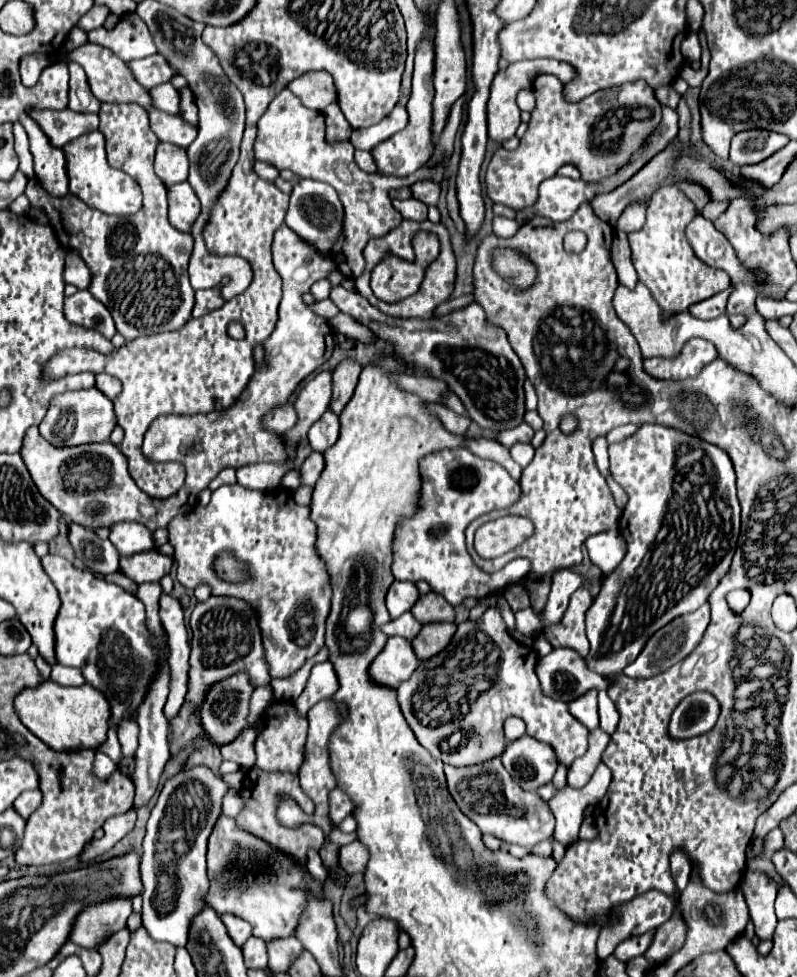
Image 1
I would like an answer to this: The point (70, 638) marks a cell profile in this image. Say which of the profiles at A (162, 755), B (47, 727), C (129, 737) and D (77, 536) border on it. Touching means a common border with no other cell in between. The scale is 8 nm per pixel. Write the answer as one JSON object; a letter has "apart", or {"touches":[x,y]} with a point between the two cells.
{"A":{"touches":[150,686]},"B":{"touches":[104,697]},"C":{"touches":[122,720]},"D":{"touches":[93,571]}}

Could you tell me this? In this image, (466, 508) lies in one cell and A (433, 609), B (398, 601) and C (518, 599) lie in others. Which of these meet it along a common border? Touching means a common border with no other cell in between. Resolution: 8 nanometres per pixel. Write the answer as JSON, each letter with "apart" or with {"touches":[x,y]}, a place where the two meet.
{"A":{"touches":[443,597]},"B":{"touches":[404,580]},"C":{"touches":[509,585]}}

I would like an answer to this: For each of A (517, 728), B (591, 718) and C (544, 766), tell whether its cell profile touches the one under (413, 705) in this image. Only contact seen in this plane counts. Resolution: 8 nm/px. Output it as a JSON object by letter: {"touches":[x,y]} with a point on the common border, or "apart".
{"A":{"touches":[518,718]},"B":{"touches":[576,718]},"C":{"touches":[547,744]}}

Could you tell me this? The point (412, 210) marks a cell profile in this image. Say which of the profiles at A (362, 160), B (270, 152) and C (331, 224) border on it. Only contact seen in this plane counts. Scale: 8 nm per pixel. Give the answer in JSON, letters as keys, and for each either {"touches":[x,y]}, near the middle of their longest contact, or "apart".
{"A":"apart","B":{"touches":[395,209]},"C":"apart"}

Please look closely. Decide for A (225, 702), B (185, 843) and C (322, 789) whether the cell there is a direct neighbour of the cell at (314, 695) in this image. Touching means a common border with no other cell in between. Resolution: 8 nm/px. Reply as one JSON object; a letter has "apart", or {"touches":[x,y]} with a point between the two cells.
{"A":"apart","B":"apart","C":{"touches":[315,704]}}

